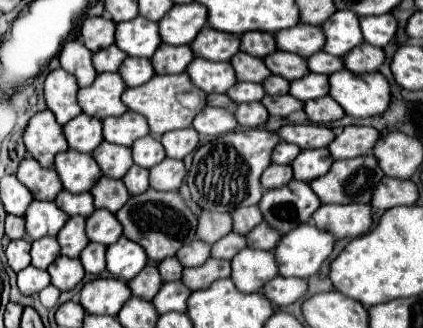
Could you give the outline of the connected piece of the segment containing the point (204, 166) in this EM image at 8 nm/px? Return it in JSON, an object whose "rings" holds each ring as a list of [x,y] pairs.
{"rings":[[[264,128],[254,130],[234,130],[224,136],[214,138],[212,142],[200,146],[194,152],[192,168],[188,170],[188,188],[192,200],[202,210],[216,210],[232,214],[240,206],[254,206],[260,202],[264,188],[260,184],[260,174],[270,166],[270,156],[278,144],[278,134]]]}

